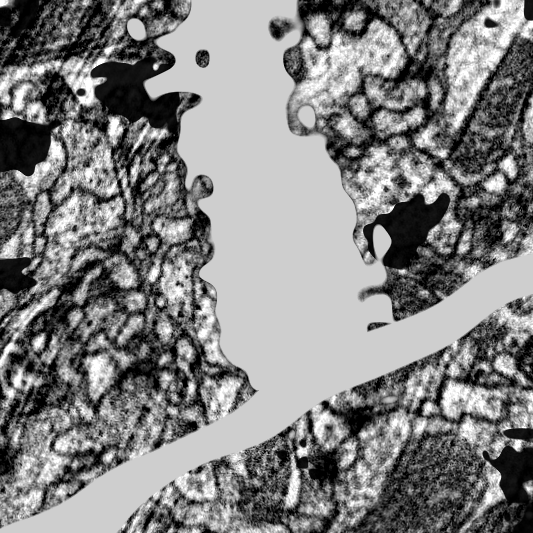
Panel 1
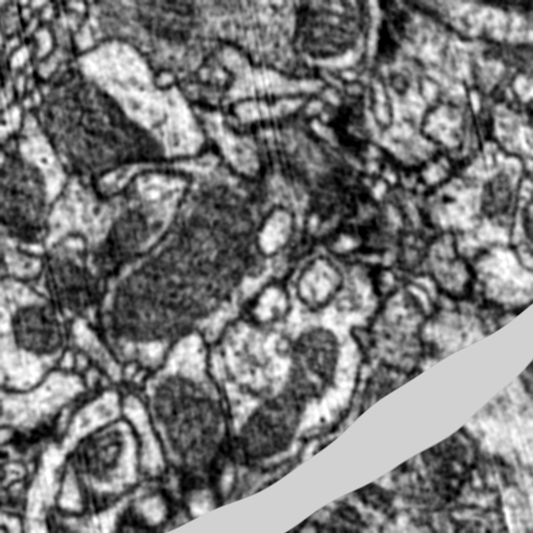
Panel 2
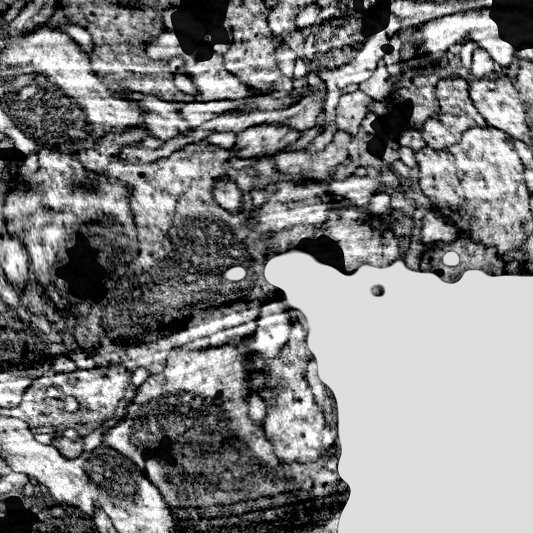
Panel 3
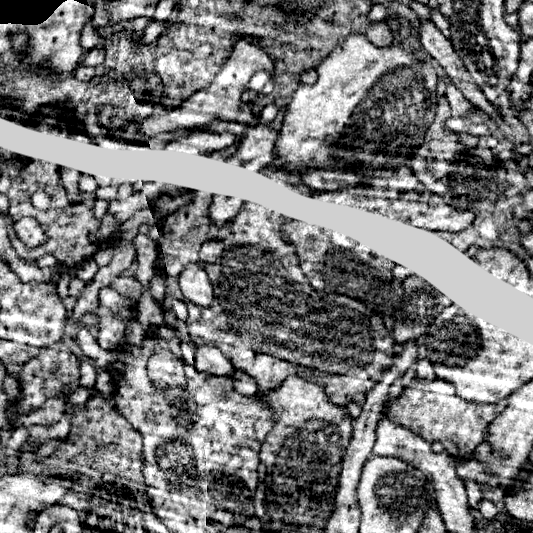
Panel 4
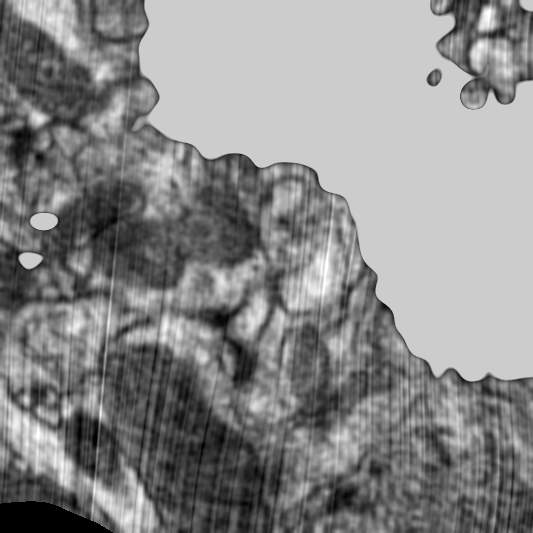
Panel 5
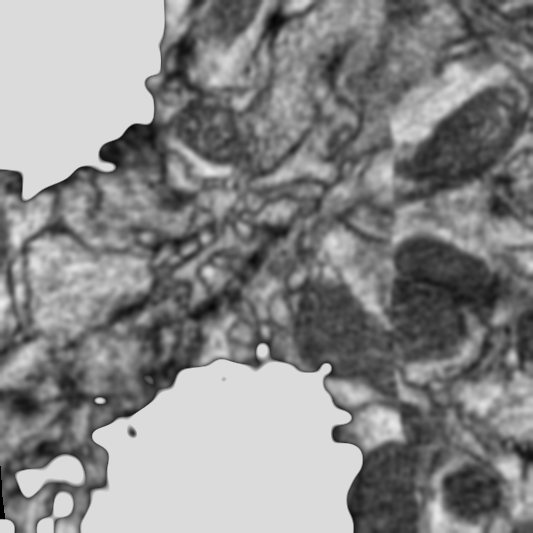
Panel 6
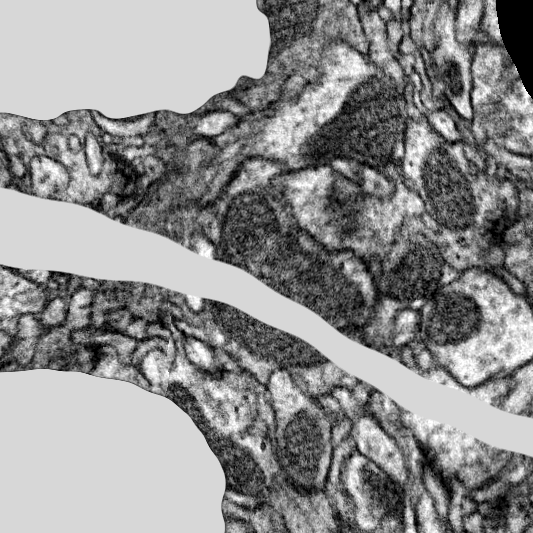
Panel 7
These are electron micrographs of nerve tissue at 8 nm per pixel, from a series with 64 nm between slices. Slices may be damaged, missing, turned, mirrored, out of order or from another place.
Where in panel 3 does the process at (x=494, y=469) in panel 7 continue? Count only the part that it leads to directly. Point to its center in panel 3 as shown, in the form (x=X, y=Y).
(x=98, y=389)

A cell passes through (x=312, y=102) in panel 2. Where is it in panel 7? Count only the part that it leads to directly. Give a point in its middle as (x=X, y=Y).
(x=153, y=168)

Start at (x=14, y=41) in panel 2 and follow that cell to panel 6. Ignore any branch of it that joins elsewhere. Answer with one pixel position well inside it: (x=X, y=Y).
(x=523, y=35)

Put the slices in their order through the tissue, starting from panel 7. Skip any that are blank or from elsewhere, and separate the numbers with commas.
7, 2, 4, 6, 3, 5, 1

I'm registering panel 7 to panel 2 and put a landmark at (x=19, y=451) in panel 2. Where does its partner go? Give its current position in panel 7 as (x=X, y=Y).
(x=455, y=494)

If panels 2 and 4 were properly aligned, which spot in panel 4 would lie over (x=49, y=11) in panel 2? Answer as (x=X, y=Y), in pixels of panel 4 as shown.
(x=411, y=8)

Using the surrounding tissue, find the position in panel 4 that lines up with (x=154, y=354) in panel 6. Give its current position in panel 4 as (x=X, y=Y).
(x=78, y=389)

